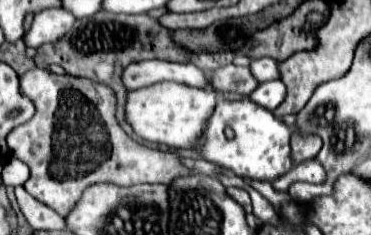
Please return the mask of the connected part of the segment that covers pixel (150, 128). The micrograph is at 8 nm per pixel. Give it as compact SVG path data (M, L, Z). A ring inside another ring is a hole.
M161 82L157 86L149 86L145 90L129 92L127 98L127 120L133 126L135 134L155 142L167 144L173 148L187 148L195 150L197 142L205 134L209 126L209 118L213 116L217 106L217 92L215 90L201 90L189 88L177 82Z

